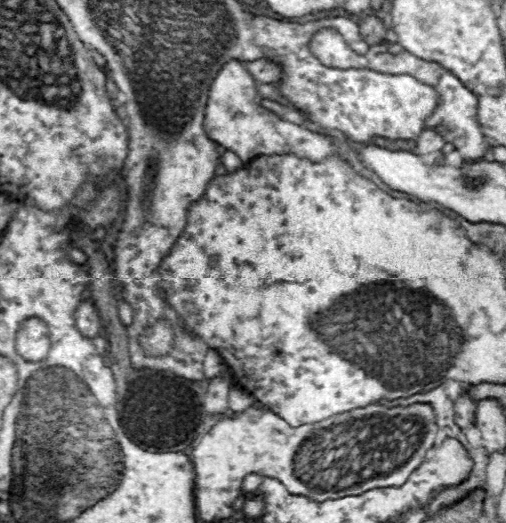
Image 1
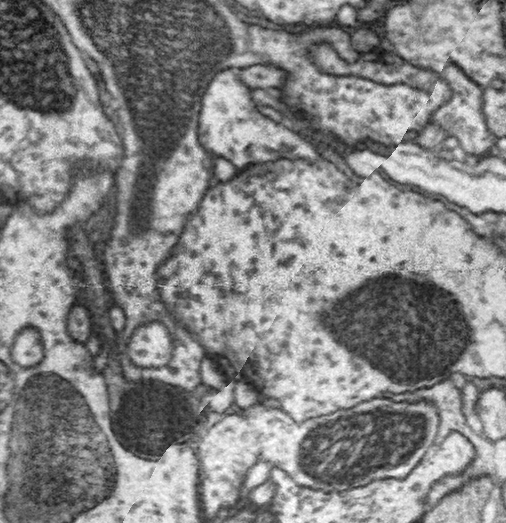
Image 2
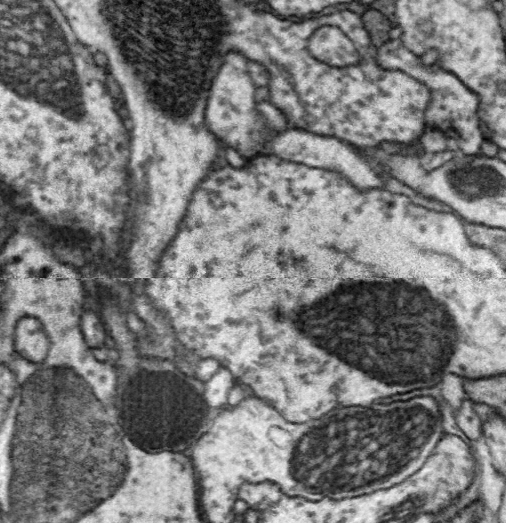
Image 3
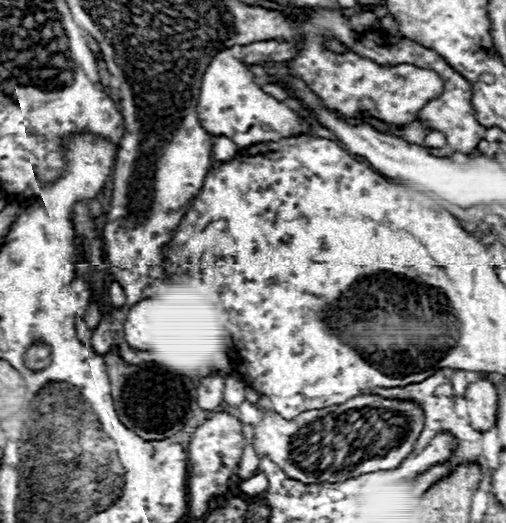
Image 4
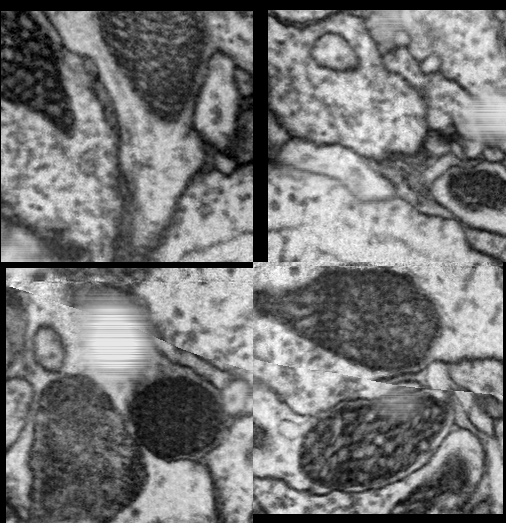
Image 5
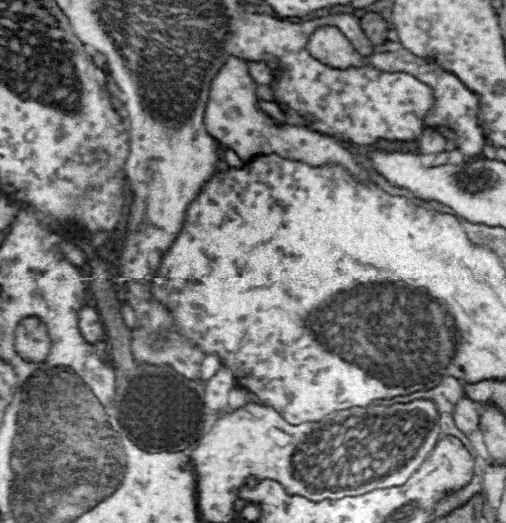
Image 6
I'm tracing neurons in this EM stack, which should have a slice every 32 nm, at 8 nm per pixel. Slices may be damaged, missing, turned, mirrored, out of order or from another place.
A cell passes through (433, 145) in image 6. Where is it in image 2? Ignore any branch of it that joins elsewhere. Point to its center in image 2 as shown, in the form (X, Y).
(431, 136)

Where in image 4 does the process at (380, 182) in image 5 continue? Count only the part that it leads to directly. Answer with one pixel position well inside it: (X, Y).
(229, 104)

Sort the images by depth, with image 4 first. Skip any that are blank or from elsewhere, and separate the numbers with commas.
4, 2, 1, 6, 3, 5

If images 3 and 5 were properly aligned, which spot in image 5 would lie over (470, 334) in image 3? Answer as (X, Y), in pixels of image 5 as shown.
(455, 322)

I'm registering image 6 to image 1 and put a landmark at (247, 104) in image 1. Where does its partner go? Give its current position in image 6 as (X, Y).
(247, 104)

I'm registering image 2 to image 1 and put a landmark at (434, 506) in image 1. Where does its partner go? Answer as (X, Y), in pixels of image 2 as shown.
(440, 498)

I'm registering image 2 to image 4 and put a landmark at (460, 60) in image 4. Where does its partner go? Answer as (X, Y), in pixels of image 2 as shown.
(471, 65)

